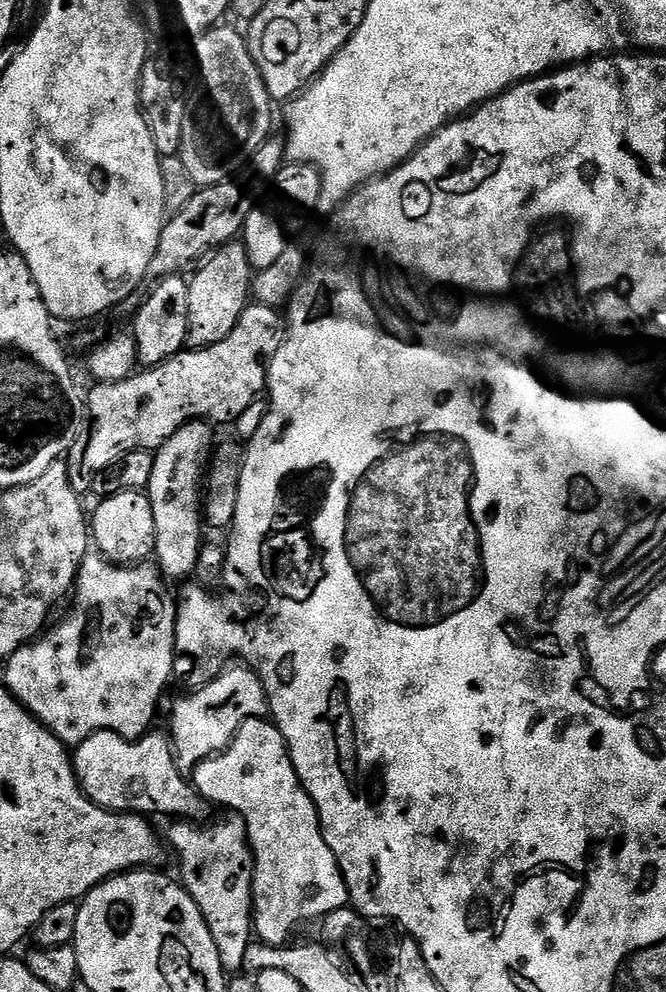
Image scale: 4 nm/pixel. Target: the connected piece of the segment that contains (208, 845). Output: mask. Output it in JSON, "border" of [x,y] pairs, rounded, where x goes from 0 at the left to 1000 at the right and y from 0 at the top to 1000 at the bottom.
{"border":[[[344,822],[344,827],[312,831],[258,829],[252,835],[252,851],[270,866],[269,890],[285,901],[306,923],[309,933],[327,954],[338,981],[368,979],[369,958],[381,949],[381,916],[378,890],[384,880],[384,864],[374,854],[372,834],[362,823]]]}

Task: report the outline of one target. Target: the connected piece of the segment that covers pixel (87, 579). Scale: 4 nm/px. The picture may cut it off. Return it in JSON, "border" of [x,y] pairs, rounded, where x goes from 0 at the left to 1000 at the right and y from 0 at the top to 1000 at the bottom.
{"border":[[[150,558],[128,560],[101,610],[102,618],[47,649],[14,661],[5,670],[5,689],[12,697],[96,751],[116,752],[147,737],[176,738],[203,747],[230,733],[239,704],[249,698],[252,684],[260,684],[266,672],[267,609],[246,588],[248,582],[233,568],[188,571],[168,568]]]}

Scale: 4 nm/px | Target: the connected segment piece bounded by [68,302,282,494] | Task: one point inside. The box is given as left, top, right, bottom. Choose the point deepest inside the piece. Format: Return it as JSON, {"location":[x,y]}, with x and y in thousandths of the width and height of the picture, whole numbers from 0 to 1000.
{"location":[326,386]}

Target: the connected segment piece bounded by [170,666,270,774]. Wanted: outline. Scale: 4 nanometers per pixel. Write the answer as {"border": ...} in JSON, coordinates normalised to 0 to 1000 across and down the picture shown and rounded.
{"border":[[[359,672],[330,677],[314,690],[296,693],[284,702],[270,702],[263,707],[255,721],[255,745],[264,770],[276,780],[287,779],[306,766],[335,758],[372,725],[404,721],[396,689],[377,673]]]}

